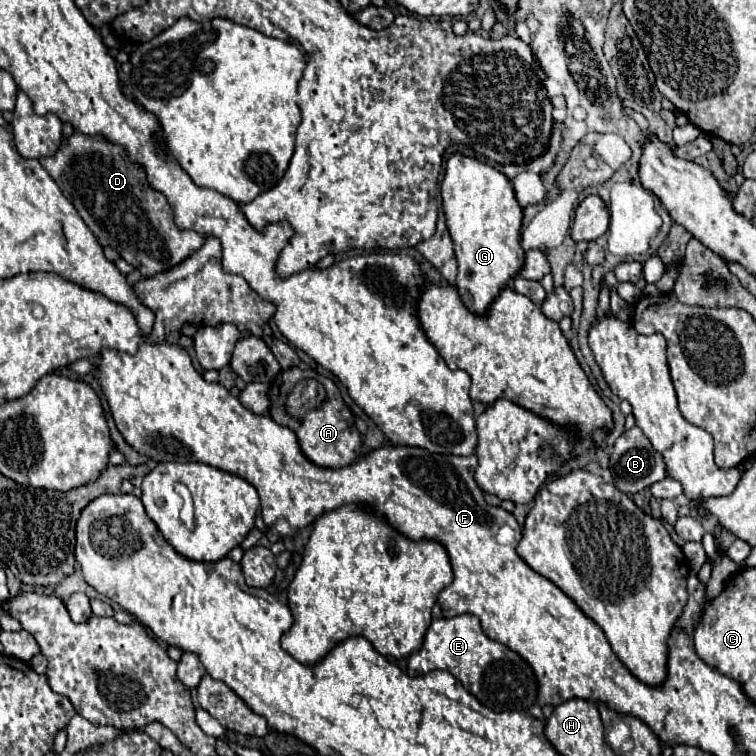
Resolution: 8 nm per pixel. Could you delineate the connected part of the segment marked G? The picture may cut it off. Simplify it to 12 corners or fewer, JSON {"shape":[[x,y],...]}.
{"shape":[[453,152],[441,198],[457,288],[483,314],[521,270],[511,180]]}

